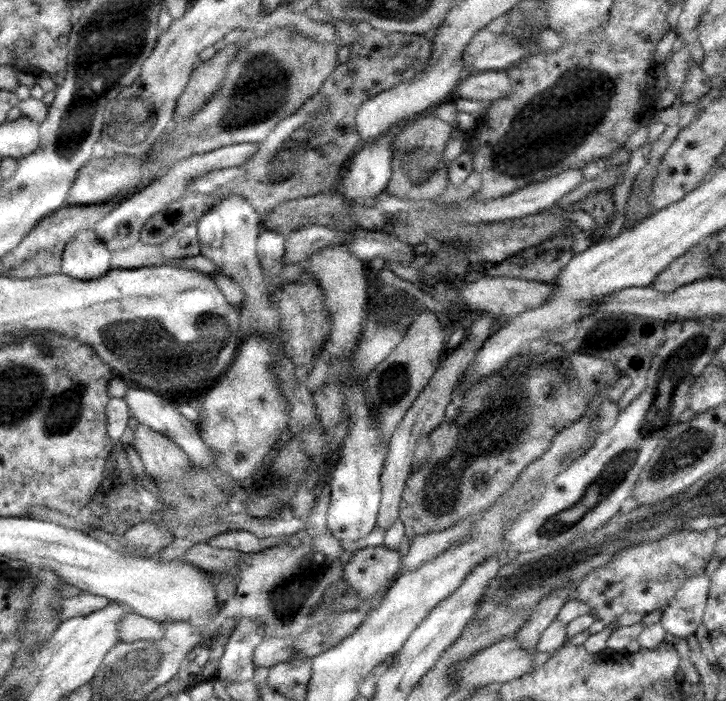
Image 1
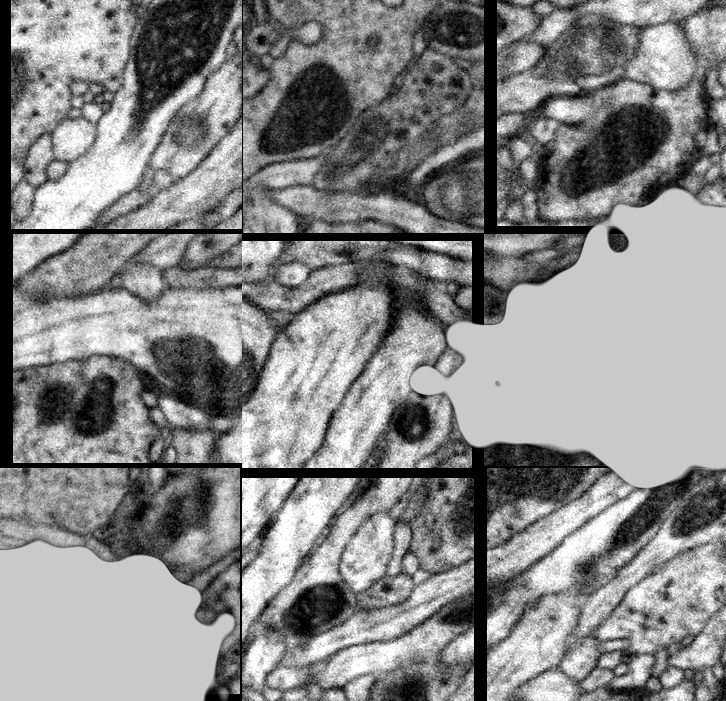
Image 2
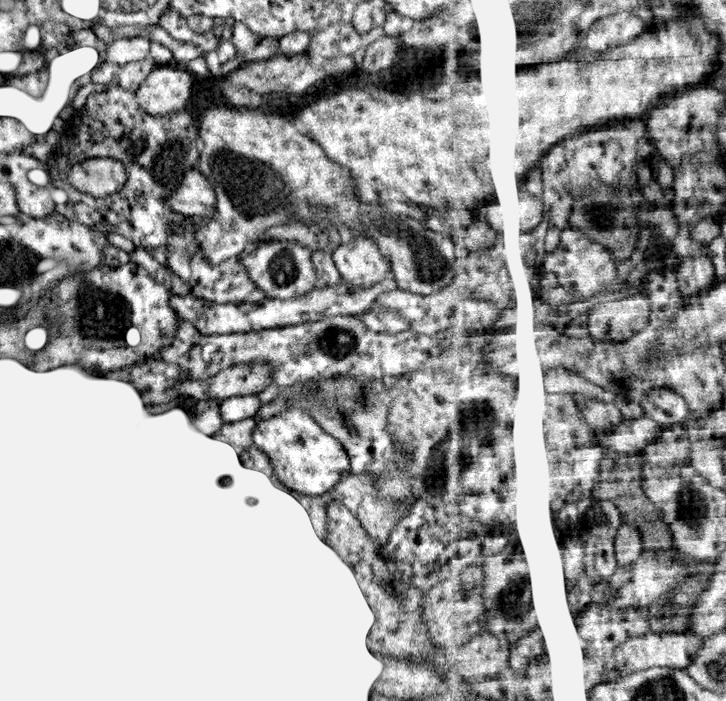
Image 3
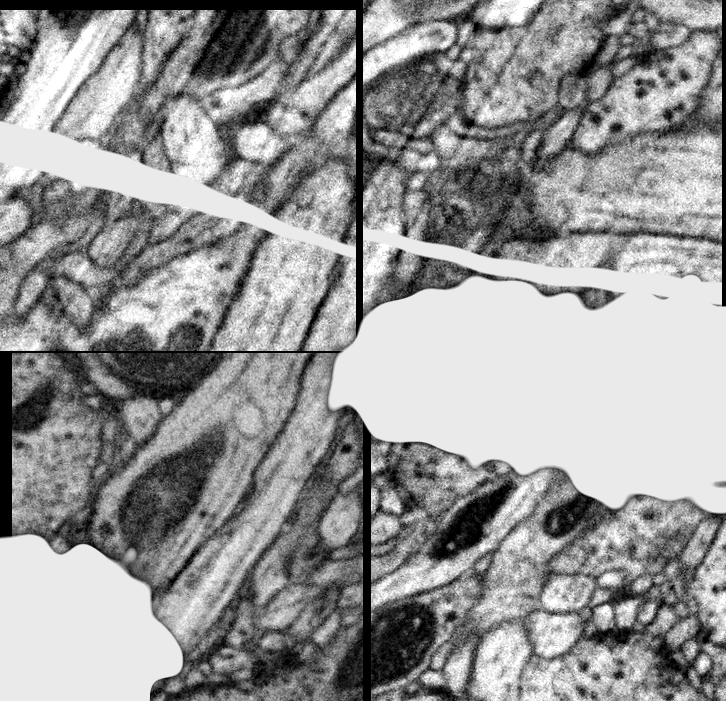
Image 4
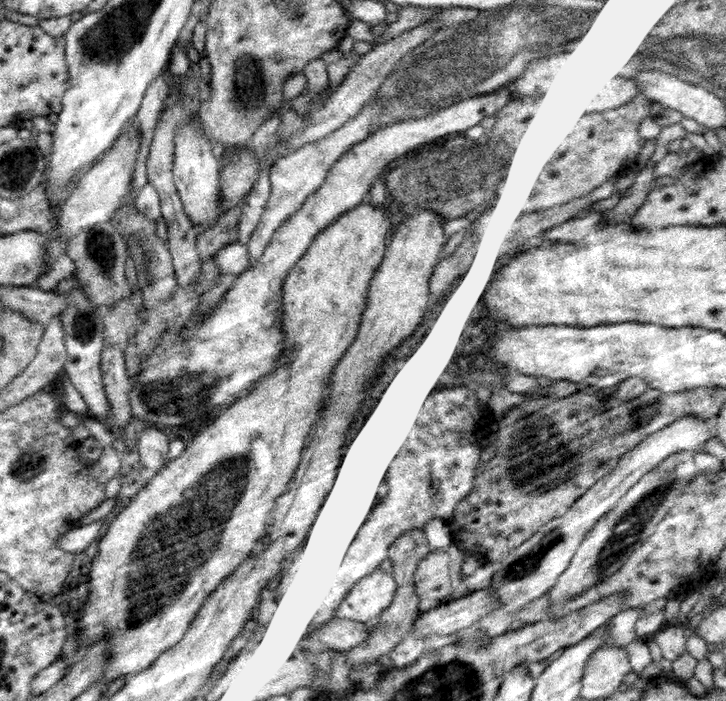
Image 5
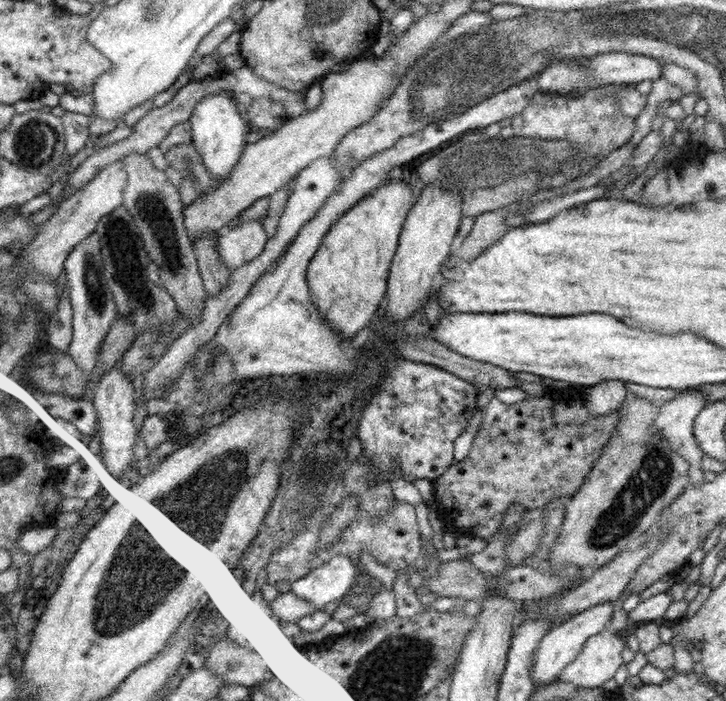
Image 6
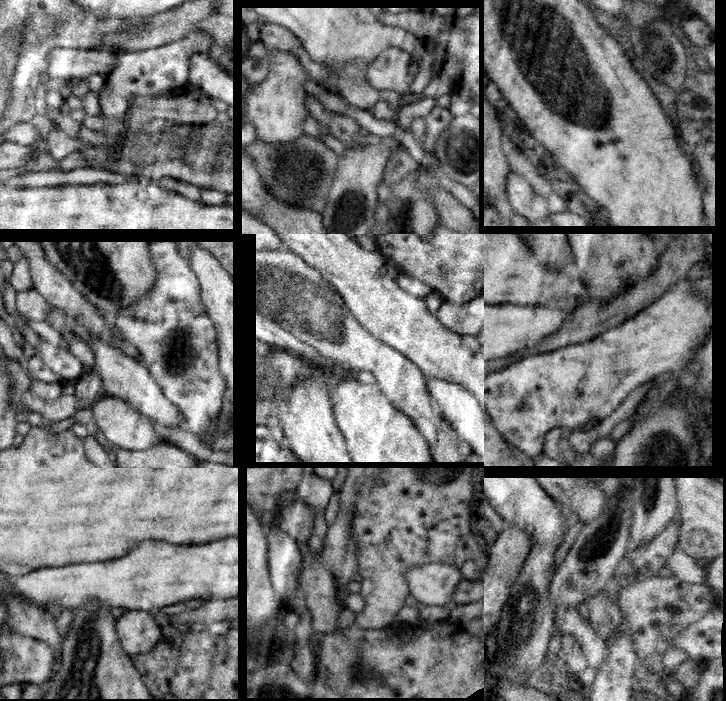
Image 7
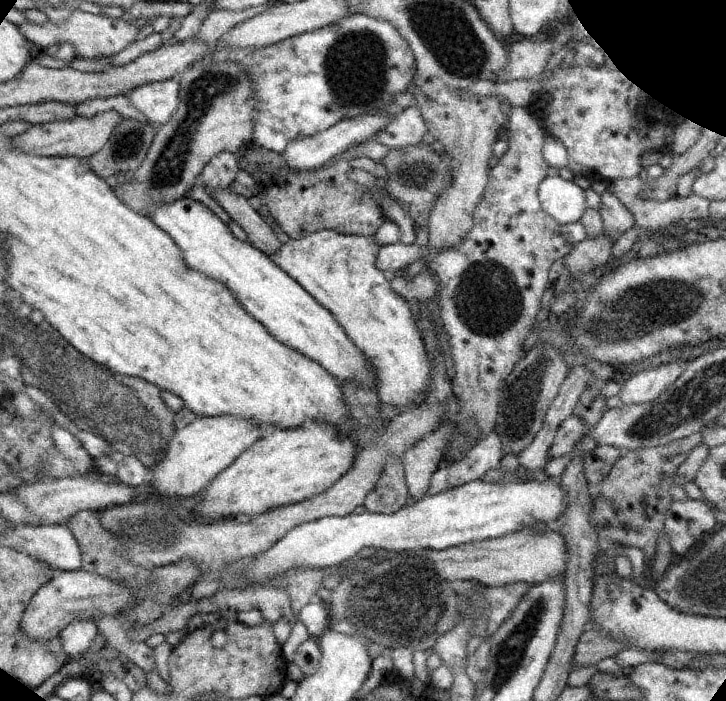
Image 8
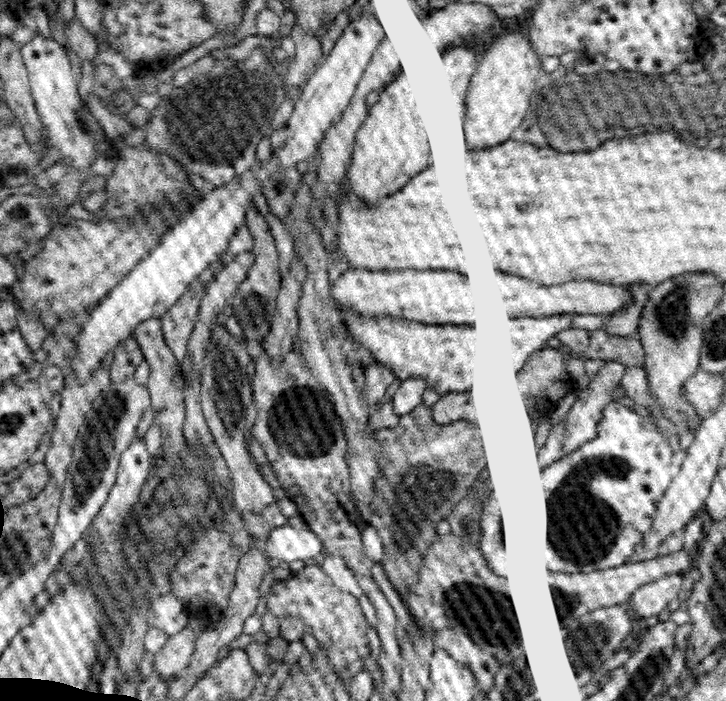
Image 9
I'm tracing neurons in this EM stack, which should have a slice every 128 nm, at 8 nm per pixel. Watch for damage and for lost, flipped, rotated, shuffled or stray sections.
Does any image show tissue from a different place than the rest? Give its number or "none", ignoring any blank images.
3

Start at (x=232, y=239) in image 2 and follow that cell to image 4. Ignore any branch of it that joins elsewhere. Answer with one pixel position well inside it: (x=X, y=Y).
(x=104, y=251)

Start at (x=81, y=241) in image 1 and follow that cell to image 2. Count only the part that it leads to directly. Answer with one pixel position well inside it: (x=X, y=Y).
(x=146, y=282)

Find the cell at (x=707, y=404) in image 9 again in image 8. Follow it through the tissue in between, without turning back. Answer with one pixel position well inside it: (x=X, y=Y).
(x=157, y=100)

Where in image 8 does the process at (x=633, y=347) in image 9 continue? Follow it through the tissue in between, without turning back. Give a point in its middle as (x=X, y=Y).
(x=262, y=235)

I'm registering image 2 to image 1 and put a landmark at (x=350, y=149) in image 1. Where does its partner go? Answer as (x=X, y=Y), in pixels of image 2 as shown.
(x=396, y=174)

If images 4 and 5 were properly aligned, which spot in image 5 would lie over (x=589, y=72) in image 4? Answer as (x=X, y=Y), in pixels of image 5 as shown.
(x=638, y=174)

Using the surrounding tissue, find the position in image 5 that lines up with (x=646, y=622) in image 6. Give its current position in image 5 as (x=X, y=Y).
(x=666, y=624)

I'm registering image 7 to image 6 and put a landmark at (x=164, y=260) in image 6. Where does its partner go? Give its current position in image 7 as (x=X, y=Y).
(x=577, y=501)

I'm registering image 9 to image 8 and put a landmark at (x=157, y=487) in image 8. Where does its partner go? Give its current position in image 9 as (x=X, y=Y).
(x=508, y=64)

